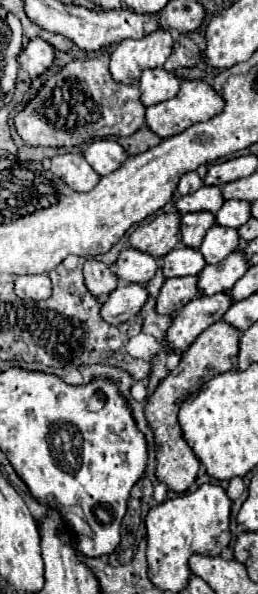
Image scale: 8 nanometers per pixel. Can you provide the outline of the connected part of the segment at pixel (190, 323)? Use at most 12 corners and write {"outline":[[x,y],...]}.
{"outline":[[226,291],[198,295],[174,317],[166,335],[172,349],[188,349],[224,317]]}

